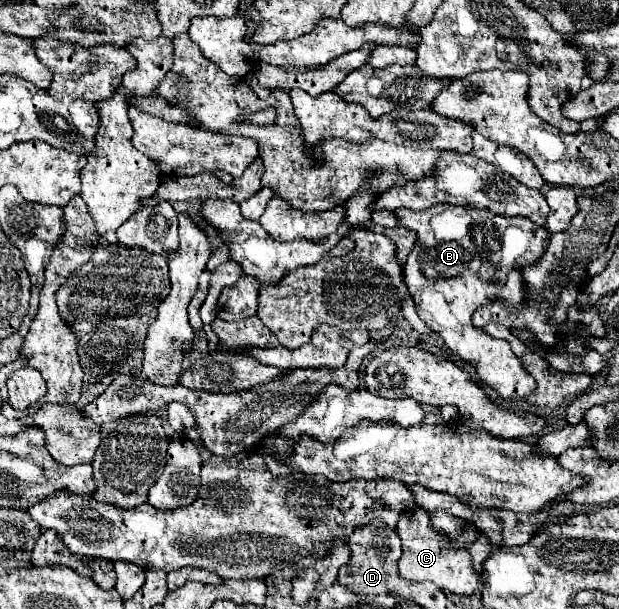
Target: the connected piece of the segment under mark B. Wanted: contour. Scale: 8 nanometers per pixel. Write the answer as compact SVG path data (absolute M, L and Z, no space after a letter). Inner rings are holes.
M434 205L424 211L410 211L410 209L396 209L398 225L414 229L418 233L418 241L408 255L408 261L404 265L404 281L408 289L412 291L412 299L416 303L416 311L420 319L436 331L446 347L456 353L464 363L472 365L476 369L478 379L496 391L498 399L510 403L510 401L524 401L534 393L536 381L526 369L522 369L522 359L516 357L510 349L510 343L504 339L490 337L484 329L474 327L472 313L486 305L490 299L496 297L496 293L504 287L506 275L514 267L526 267L536 263L544 251L546 251L546 237L548 231L544 227L534 225L530 219L524 217L500 217L486 209L474 209L474 207L456 207L456 205Z

